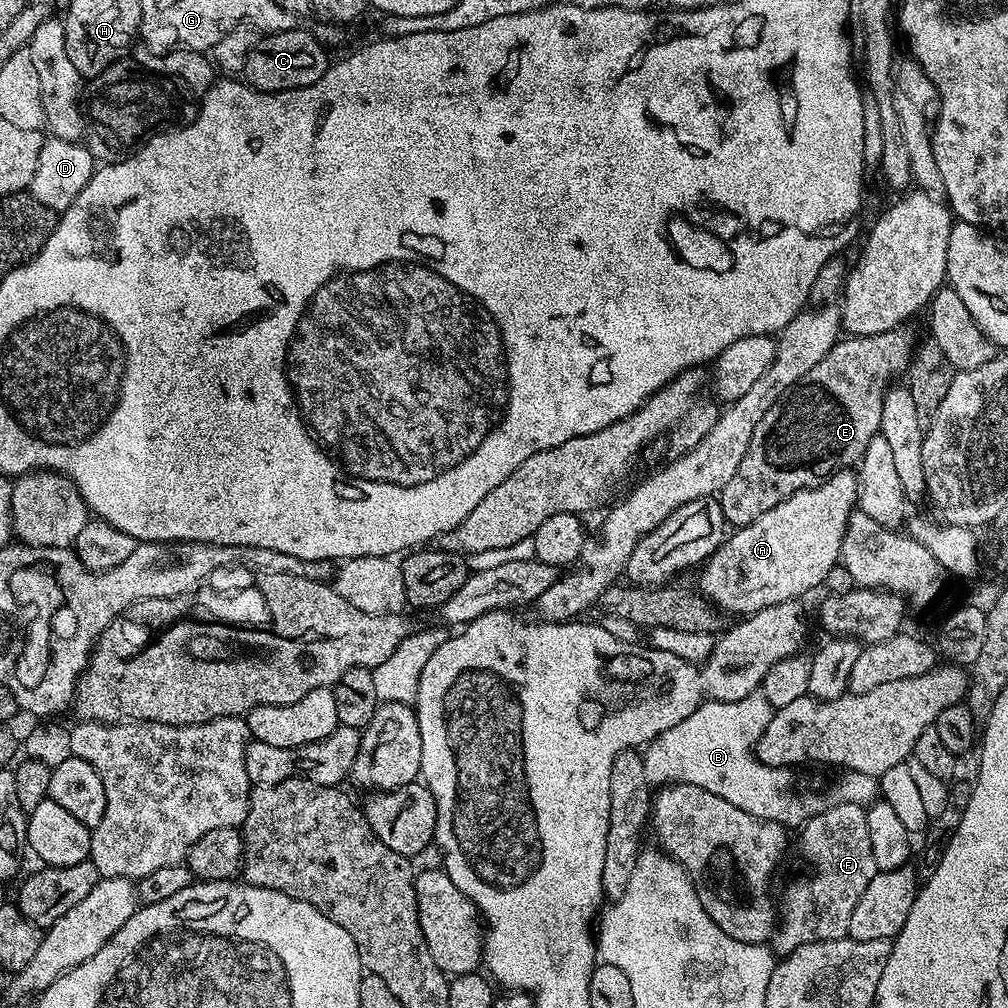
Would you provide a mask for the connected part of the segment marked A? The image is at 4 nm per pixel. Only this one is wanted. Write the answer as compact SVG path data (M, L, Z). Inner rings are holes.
M855 471L836 472L817 488L803 488L786 502L778 502L774 510L766 510L762 518L739 529L725 539L712 556L702 565L699 591L725 613L737 612L737 617L747 618L766 606L795 601L816 586L821 587L828 572L839 563L841 544L844 541L848 520L858 504L858 476Z

